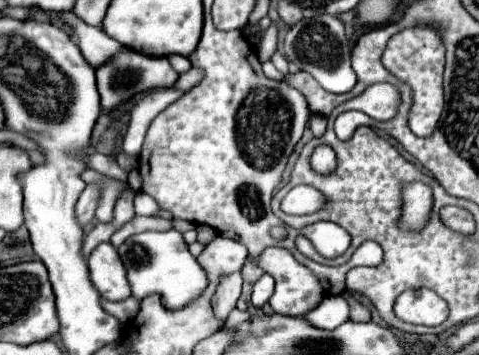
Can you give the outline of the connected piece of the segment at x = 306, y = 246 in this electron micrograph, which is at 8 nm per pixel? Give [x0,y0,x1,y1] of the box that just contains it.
[297,237,343,265]

